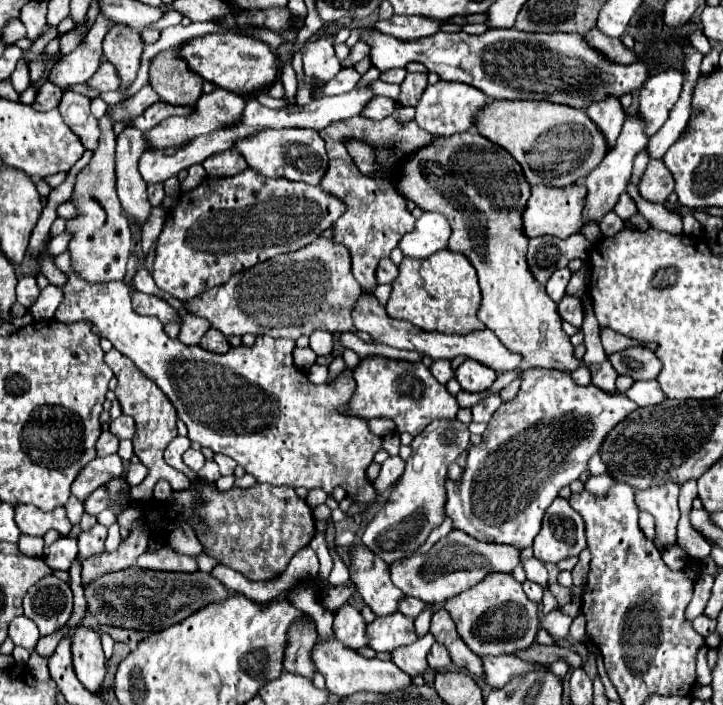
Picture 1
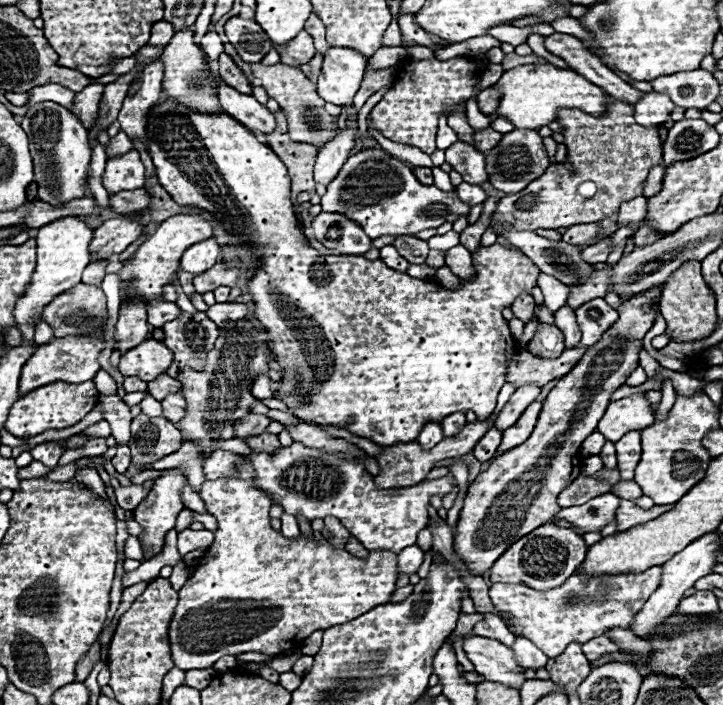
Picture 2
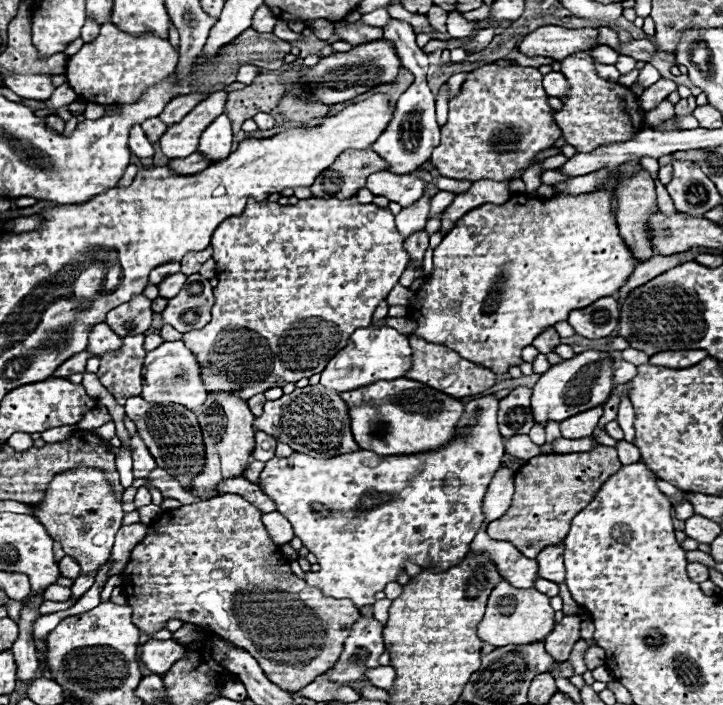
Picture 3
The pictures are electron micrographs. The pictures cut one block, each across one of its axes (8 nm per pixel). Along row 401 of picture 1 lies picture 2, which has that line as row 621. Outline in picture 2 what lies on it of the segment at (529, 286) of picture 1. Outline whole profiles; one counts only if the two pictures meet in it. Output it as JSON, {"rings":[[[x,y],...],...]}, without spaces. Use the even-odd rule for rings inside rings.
{"rings":[[[462,611],[459,614],[459,618],[457,621],[456,628],[449,638],[449,644],[450,646],[453,645],[454,643],[454,636],[459,636],[459,635],[467,635],[471,633],[471,630],[473,626],[484,619],[483,614],[480,613],[474,613],[474,614],[465,614]]]}

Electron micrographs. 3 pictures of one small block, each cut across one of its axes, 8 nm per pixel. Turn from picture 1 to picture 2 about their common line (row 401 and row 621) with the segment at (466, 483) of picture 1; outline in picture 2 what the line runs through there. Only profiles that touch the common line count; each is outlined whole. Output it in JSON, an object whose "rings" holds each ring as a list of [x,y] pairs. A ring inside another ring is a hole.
{"rings":[[[652,566],[640,574],[616,574],[590,578],[588,582],[572,574],[562,586],[552,590],[532,590],[524,584],[492,584],[490,598],[494,606],[504,612],[512,626],[528,640],[532,640],[548,658],[560,656],[570,642],[588,642],[602,636],[614,626],[628,628],[634,616],[642,610],[646,598],[660,586],[662,566]]]}

